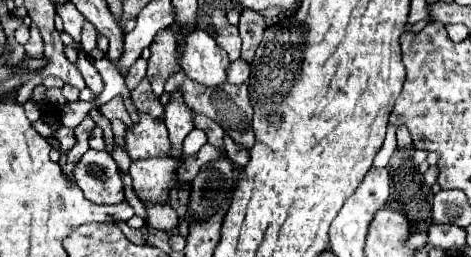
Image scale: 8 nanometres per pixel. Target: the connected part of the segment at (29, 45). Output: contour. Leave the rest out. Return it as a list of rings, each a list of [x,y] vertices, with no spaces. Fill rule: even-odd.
[[[30,24],[30,40],[24,44],[24,48],[26,48],[26,54],[32,56],[32,58],[42,56],[42,52],[44,52],[42,36],[40,36],[40,32],[38,32],[38,28],[34,24]]]

